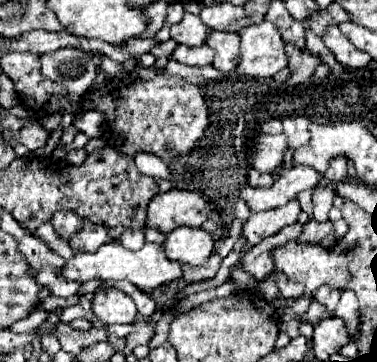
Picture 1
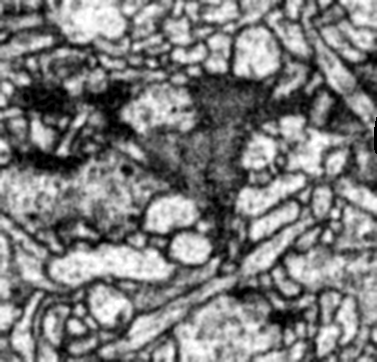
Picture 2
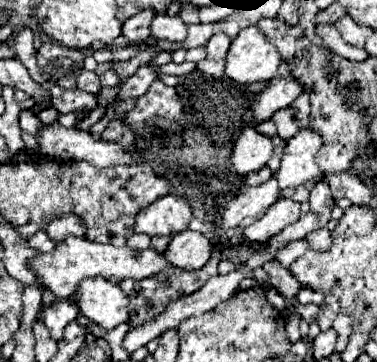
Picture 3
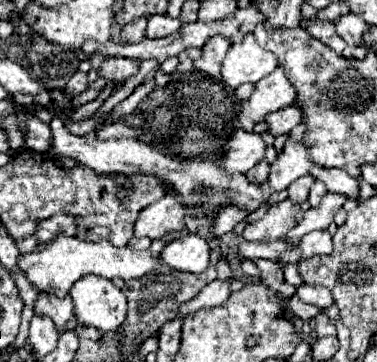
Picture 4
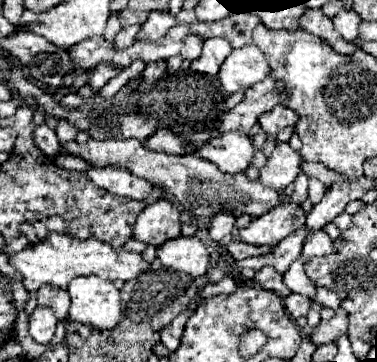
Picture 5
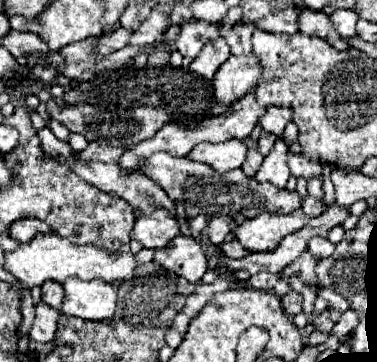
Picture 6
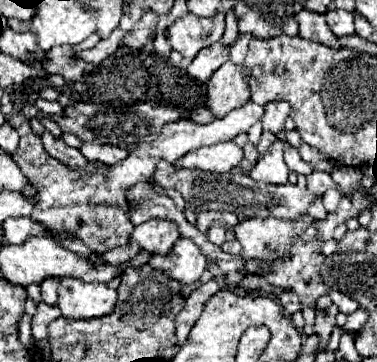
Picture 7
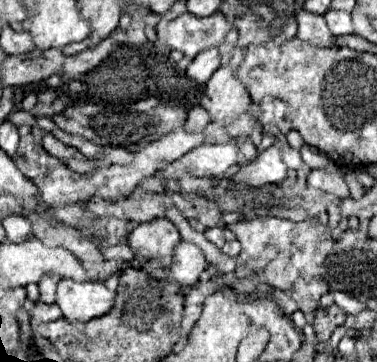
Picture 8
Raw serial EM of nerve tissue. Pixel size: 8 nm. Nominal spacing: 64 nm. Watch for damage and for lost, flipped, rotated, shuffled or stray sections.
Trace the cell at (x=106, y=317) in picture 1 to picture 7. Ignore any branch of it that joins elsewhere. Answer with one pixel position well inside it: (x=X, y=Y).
(x=79, y=300)

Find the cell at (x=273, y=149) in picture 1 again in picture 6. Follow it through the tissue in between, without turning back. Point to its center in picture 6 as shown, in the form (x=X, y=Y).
(x=230, y=156)

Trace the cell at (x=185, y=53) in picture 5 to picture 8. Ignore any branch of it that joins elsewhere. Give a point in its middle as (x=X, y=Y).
(x=192, y=34)

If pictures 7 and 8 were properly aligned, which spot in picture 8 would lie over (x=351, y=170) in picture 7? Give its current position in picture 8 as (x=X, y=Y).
(x=351, y=170)

